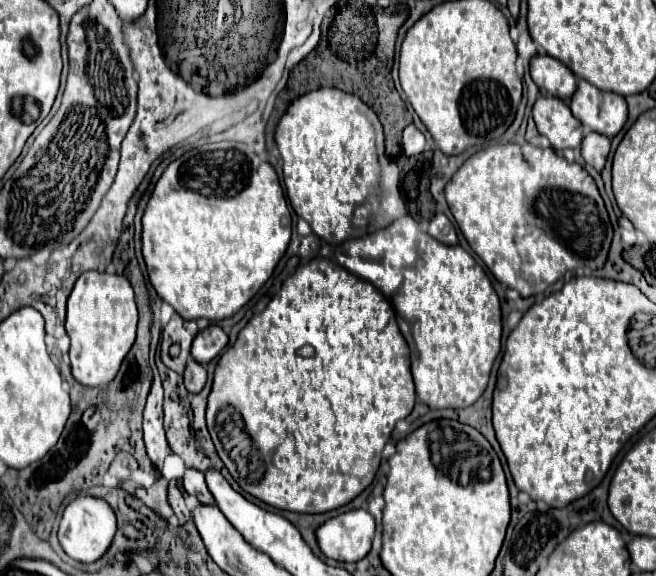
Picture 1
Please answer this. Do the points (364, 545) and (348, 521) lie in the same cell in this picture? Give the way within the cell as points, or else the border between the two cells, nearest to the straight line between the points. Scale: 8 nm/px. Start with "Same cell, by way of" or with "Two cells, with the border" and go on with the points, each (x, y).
Same cell, by way of (362, 526)

